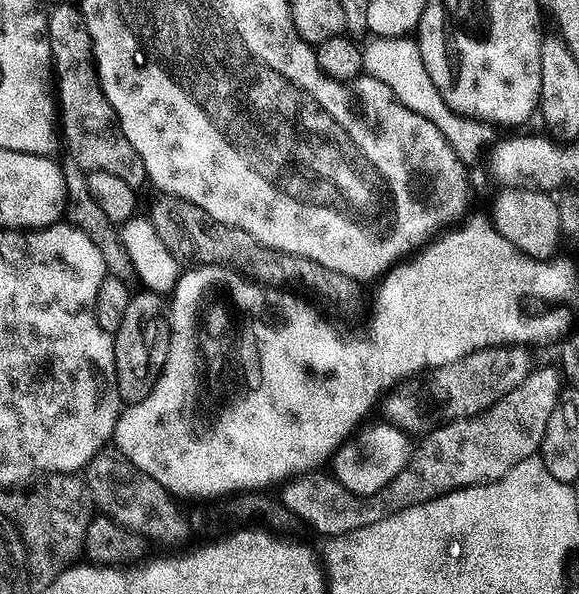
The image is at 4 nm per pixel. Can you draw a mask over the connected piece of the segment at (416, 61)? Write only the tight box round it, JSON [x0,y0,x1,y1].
[361,37,494,149]

